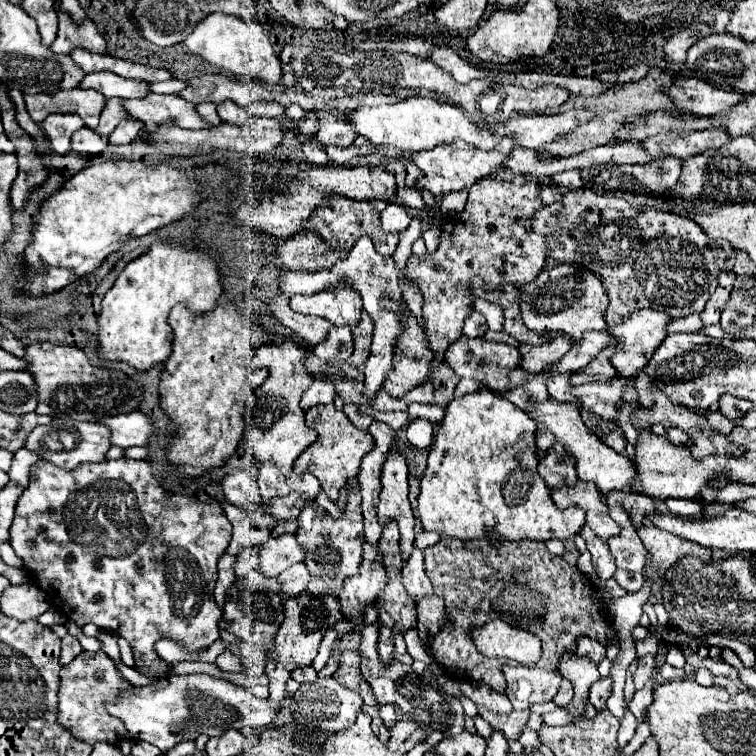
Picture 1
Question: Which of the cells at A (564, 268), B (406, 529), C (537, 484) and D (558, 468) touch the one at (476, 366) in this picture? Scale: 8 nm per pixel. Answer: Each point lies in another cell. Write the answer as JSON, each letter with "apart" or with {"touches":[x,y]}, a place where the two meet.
{"A":"apart","B":"apart","C":{"touches":[493,390]},"D":"apart"}

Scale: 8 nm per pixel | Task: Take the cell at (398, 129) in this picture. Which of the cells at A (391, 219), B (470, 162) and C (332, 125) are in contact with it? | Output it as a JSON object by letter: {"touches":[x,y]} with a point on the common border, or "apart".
{"A":"apart","B":{"touches":[444,144]},"C":{"touches":[351,124]}}

